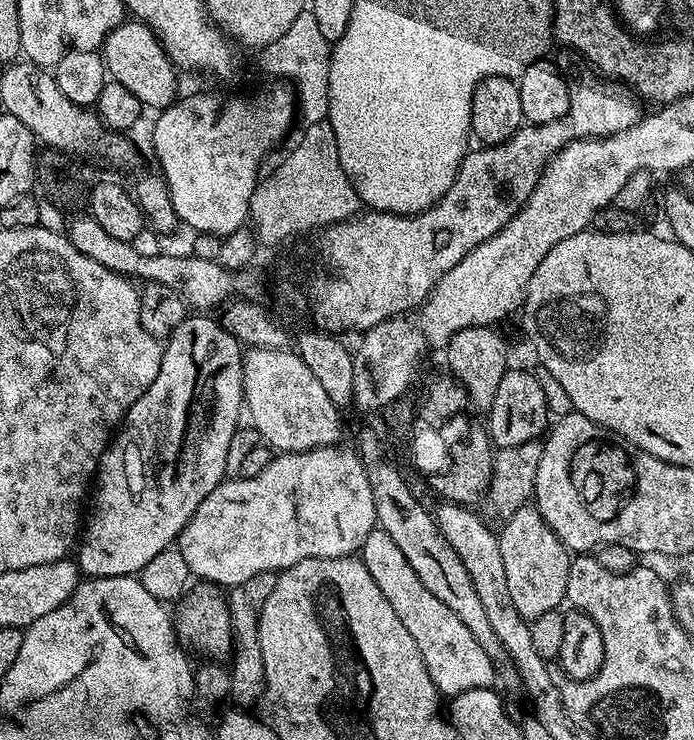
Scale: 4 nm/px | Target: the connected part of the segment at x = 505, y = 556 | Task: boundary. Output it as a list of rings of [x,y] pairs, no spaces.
[[[535,506],[520,508],[513,516],[503,521],[504,529],[499,529],[500,549],[502,550],[502,566],[506,566],[506,586],[510,586],[510,599],[514,602],[514,610],[522,614],[522,618],[529,622],[539,618],[547,612],[555,612],[566,600],[566,578],[570,574],[572,556],[568,547],[561,542],[558,534],[550,530],[550,526],[542,518],[542,514]]]

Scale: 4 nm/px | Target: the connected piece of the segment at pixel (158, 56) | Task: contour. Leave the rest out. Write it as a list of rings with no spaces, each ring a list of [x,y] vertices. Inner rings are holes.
[[[128,18],[123,24],[119,24],[104,40],[102,55],[104,68],[109,77],[122,82],[122,86],[126,86],[126,90],[131,90],[144,103],[145,109],[166,108],[177,99],[176,75],[178,75],[178,69],[166,54],[158,37],[152,33],[148,25],[140,20]]]

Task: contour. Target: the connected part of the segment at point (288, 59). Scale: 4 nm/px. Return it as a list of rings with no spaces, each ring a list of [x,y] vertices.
[[[306,10],[294,20],[289,30],[280,38],[259,49],[258,68],[266,74],[291,82],[296,94],[297,115],[305,127],[327,119],[329,112],[329,66],[332,60],[331,41],[323,37],[311,10]]]

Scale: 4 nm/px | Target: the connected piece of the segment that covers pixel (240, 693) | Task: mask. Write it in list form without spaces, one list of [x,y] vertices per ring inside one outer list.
[[[263,572],[254,574],[254,578],[246,578],[246,582],[231,585],[227,589],[226,599],[230,610],[230,626],[232,627],[232,651],[230,653],[230,690],[231,703],[240,710],[252,710],[255,704],[261,703],[264,694],[264,667],[262,666],[262,642],[258,642],[258,626],[262,606],[266,606],[266,598],[274,590],[277,573]]]

